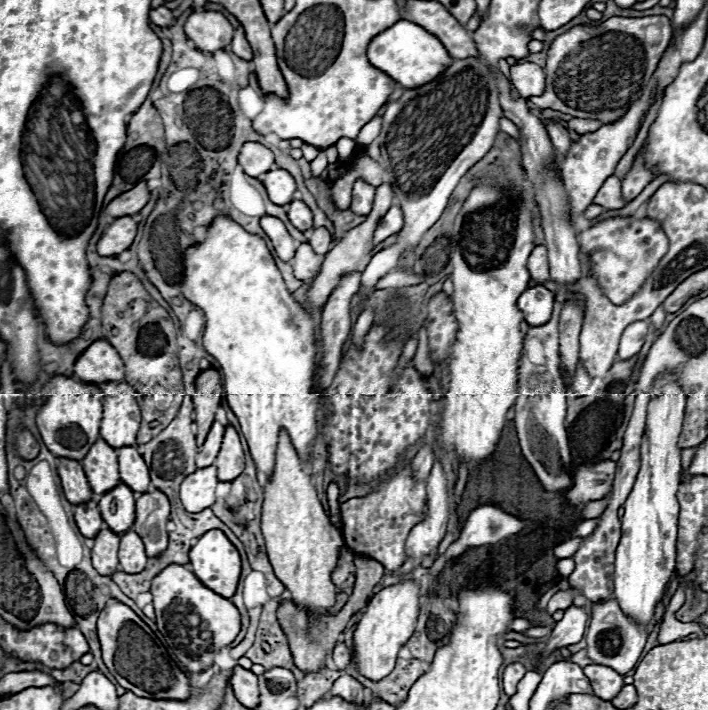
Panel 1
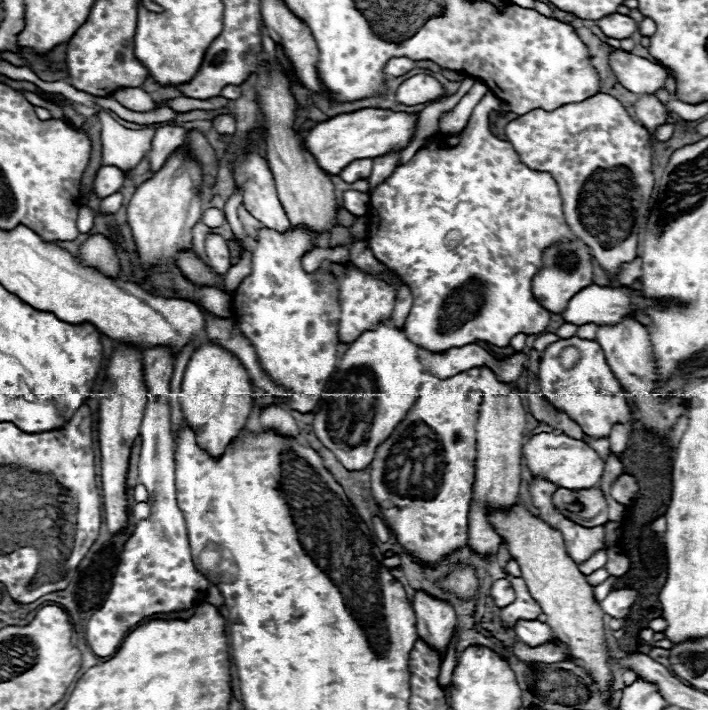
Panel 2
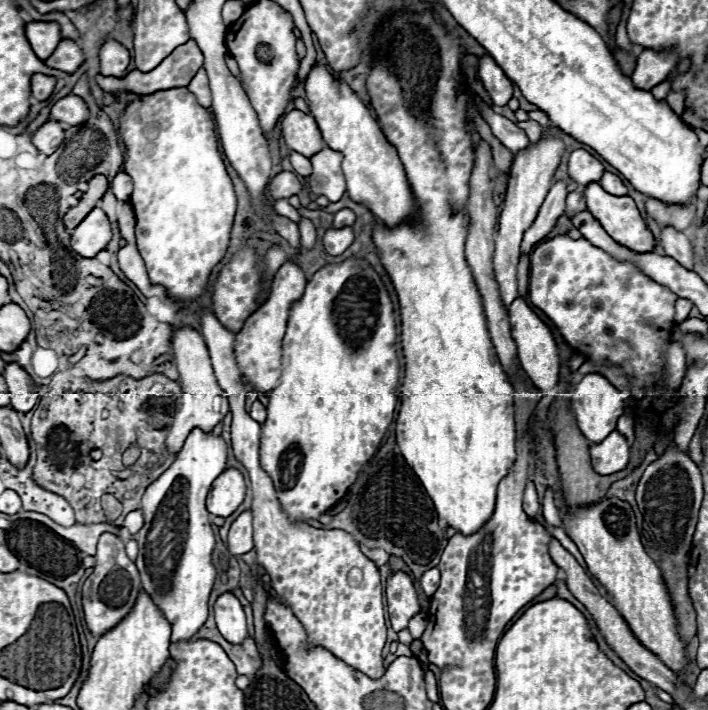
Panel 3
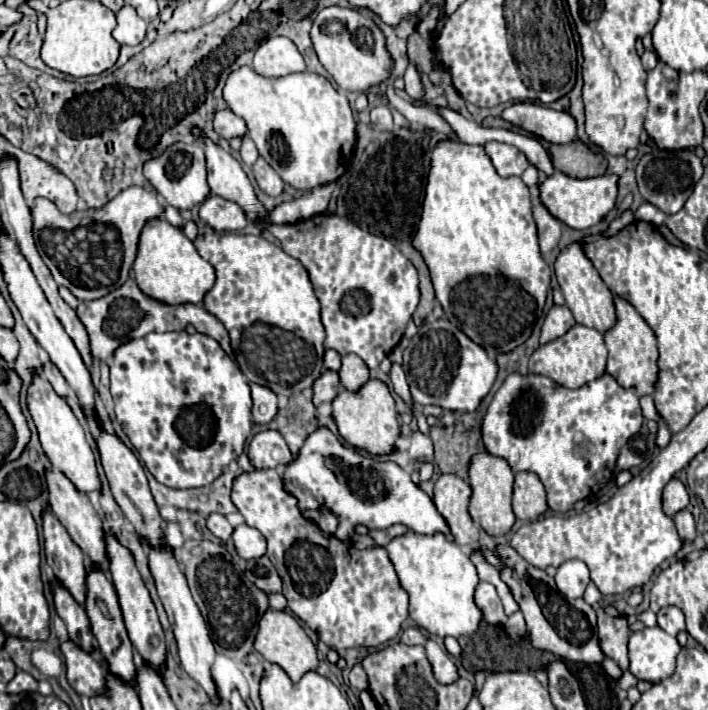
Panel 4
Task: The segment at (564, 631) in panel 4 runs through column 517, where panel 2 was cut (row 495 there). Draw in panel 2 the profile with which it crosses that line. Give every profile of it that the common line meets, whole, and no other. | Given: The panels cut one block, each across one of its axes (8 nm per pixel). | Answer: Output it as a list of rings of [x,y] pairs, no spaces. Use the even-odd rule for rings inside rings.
[[[600,488],[590,490],[556,490],[552,496],[554,508],[568,520],[592,528],[608,522],[608,506]]]

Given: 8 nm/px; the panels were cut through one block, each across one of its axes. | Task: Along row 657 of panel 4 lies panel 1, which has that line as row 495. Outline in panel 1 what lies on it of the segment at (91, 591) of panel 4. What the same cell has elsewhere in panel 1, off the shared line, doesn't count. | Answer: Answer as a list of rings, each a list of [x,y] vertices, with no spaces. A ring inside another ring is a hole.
[[[118,484],[116,488],[102,494],[98,508],[110,530],[122,534],[134,522],[134,492],[126,484]]]

